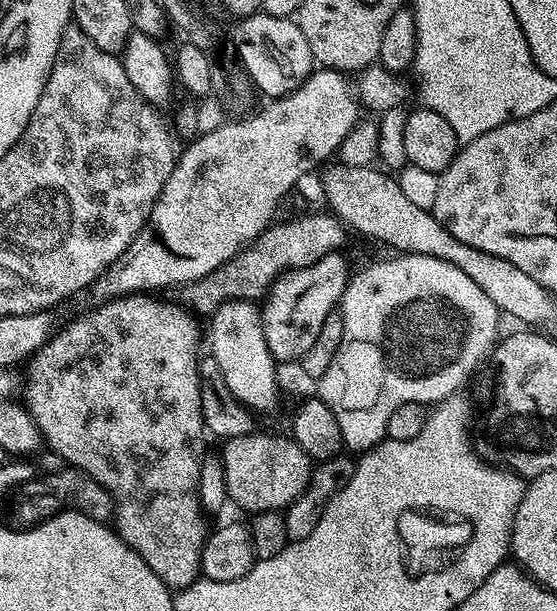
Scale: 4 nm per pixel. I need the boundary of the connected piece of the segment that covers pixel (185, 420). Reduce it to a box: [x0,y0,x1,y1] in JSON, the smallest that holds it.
[24,293,208,589]

